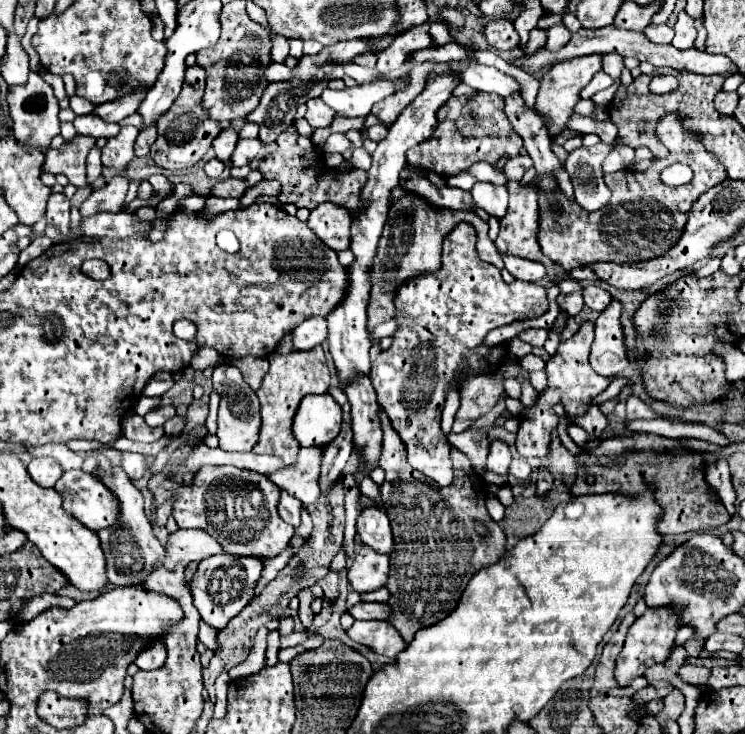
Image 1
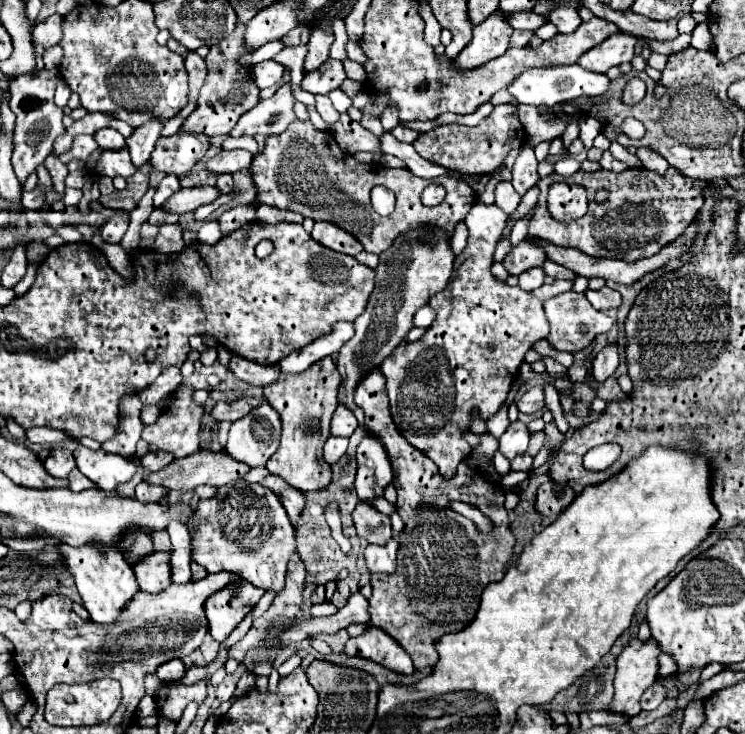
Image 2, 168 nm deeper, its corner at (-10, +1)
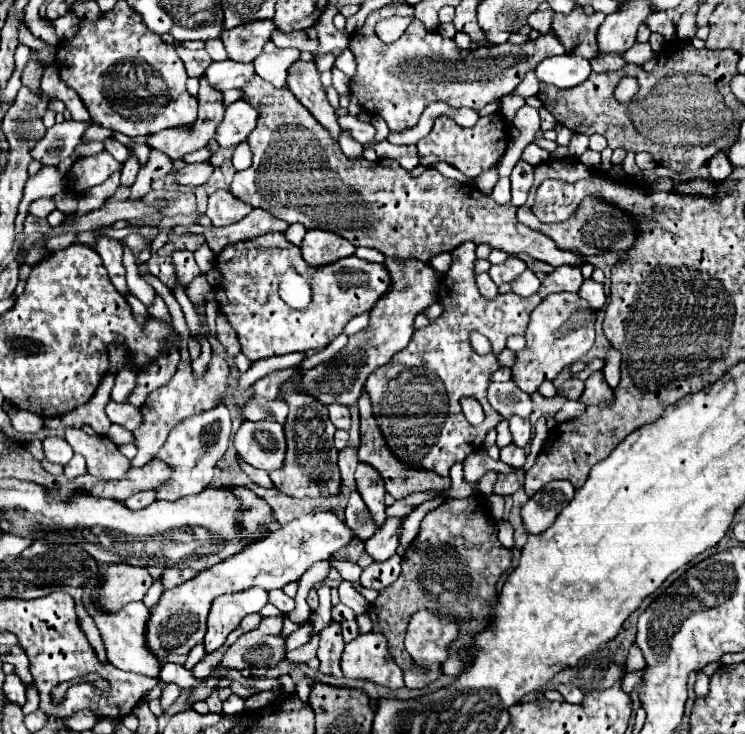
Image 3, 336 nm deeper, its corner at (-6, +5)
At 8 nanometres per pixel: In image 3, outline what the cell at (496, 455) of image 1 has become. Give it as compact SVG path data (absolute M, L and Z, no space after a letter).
M509 417L509 431L511 431L511 437L513 437L513 443L517 447L525 447L529 441L531 441L531 423L529 419L523 419L523 417Z

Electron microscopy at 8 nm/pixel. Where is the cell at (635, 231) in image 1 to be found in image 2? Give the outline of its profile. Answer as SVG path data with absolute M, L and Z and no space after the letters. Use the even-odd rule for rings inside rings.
M671 167L667 169L665 175L657 175L655 171L647 171L647 169L639 169L639 171L627 169L623 173L611 173L603 169L595 173L577 171L571 177L561 177L557 173L551 173L549 177L539 181L539 203L535 213L529 219L529 233L561 247L575 245L573 249L579 249L591 257L637 261L659 253L665 245L673 243L687 229L687 225L695 219L697 211L703 205L705 189L707 183L691 181L689 177L679 175L679 171L671 171ZM555 181L565 181L565 183L573 181L577 185L583 185L589 191L589 211L585 217L573 223L559 223L551 219L545 201L547 201L547 187ZM597 189L609 191L603 203L595 201Z

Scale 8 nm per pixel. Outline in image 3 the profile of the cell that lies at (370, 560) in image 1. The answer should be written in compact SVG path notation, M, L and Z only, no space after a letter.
M387 519L387 523L383 523L383 527L379 527L377 533L365 541L365 551L377 563L383 563L395 555L397 541L399 541L399 533L397 533L399 523L401 519Z

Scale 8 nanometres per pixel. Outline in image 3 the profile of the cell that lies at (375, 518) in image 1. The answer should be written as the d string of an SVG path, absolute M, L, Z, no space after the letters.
M357 491L351 493L345 515L347 515L347 525L351 525L351 531L355 531L355 537L365 541L371 535L375 535L377 527L375 527L375 523L371 523L371 511L367 511L367 505L363 503L363 499Z

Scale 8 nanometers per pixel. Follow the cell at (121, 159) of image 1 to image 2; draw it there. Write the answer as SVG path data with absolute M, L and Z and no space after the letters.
M127 149L123 151L103 151L97 165L95 175L99 177L131 177L135 173L135 167L131 167L131 159L127 155Z

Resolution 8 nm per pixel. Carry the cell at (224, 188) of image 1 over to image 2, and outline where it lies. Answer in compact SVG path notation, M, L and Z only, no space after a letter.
M193 187L193 189L179 189L177 193L173 193L163 205L161 209L165 209L167 213L187 213L187 211L195 211L197 207L205 205L205 203L213 203L217 199L219 191L215 187Z

